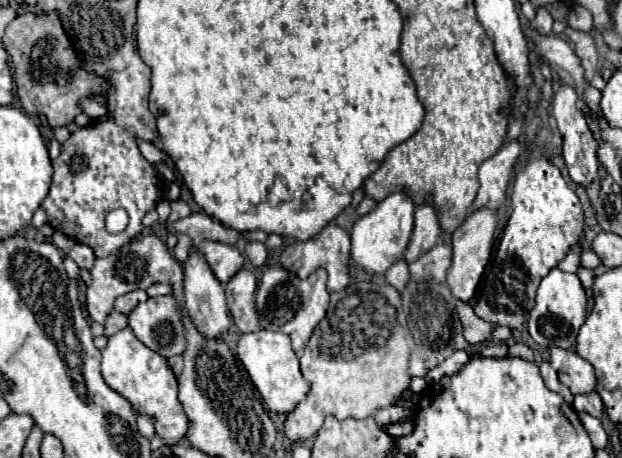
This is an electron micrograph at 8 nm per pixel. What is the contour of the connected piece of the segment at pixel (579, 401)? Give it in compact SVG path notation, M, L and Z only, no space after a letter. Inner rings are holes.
M590 391L590 393L582 393L582 395L574 397L574 409L576 411L586 411L592 417L600 417L602 411L604 411L604 405L602 405L600 395L596 391Z

